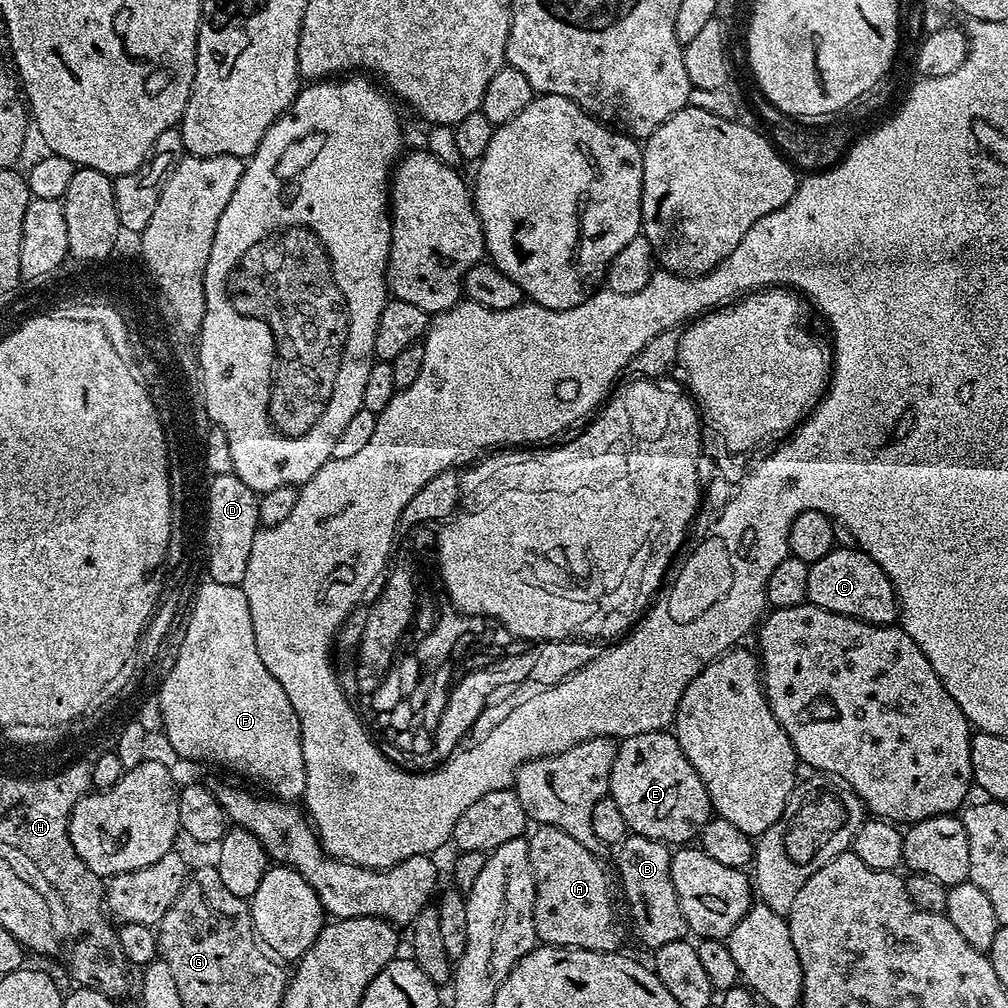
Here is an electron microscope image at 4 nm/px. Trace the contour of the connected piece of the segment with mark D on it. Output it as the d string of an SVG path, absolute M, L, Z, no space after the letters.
M232 475L229 479L216 480L211 493L211 519L209 521L208 544L212 545L211 565L212 576L216 576L217 582L227 581L229 584L243 585L246 578L246 565L250 563L250 546L254 546L254 538L261 527L258 506L260 497L242 478Z

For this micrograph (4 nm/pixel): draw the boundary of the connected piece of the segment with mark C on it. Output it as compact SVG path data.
M832 548L826 558L818 558L808 566L807 603L834 614L864 620L868 624L895 625L898 620L898 601L896 591L888 575L859 548Z

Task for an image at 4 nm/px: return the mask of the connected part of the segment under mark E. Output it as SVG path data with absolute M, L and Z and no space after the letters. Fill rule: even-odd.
M668 730L651 732L650 734L634 734L633 736L626 736L617 743L614 766L610 770L610 778L608 779L608 796L614 802L618 802L618 810L622 810L622 818L626 818L626 826L628 827L629 833L645 836L646 838L654 838L669 846L684 846L689 842L695 841L697 837L699 837L702 829L706 826L706 822L712 819L714 815L714 809L710 802L710 798L708 797L708 791L702 782L702 778L698 774L698 770L694 770L694 766L690 766L686 754L682 750L682 746L676 741L675 735Z

